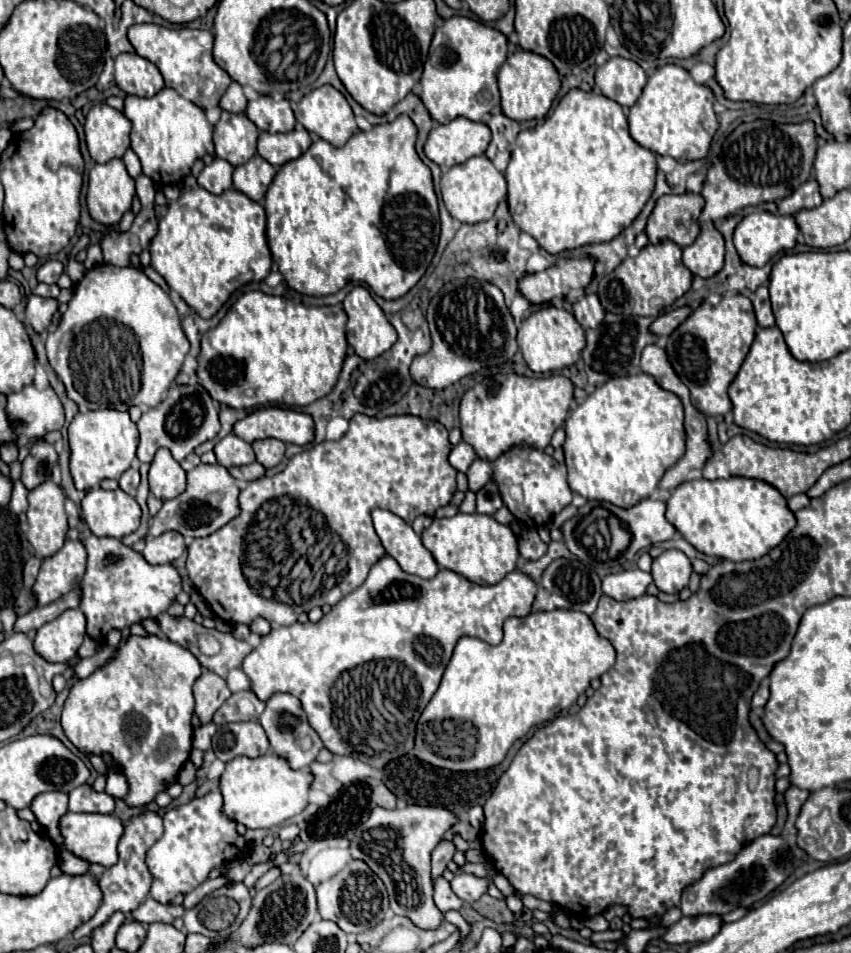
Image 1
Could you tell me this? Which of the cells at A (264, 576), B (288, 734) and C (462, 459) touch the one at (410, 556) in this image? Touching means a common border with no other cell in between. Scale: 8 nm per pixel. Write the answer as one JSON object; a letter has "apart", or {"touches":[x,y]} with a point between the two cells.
{"A":{"touches":[374,526]},"B":"apart","C":"apart"}

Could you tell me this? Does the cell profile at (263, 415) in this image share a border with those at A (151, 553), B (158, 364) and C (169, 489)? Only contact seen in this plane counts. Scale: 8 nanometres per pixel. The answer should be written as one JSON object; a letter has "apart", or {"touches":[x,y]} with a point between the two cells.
{"A":"apart","B":"apart","C":"apart"}

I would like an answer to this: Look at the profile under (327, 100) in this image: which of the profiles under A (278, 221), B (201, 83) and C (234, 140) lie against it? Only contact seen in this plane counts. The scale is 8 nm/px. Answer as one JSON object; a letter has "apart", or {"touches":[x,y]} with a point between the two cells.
{"A":{"touches":[335,145]},"B":"apart","C":"apart"}

